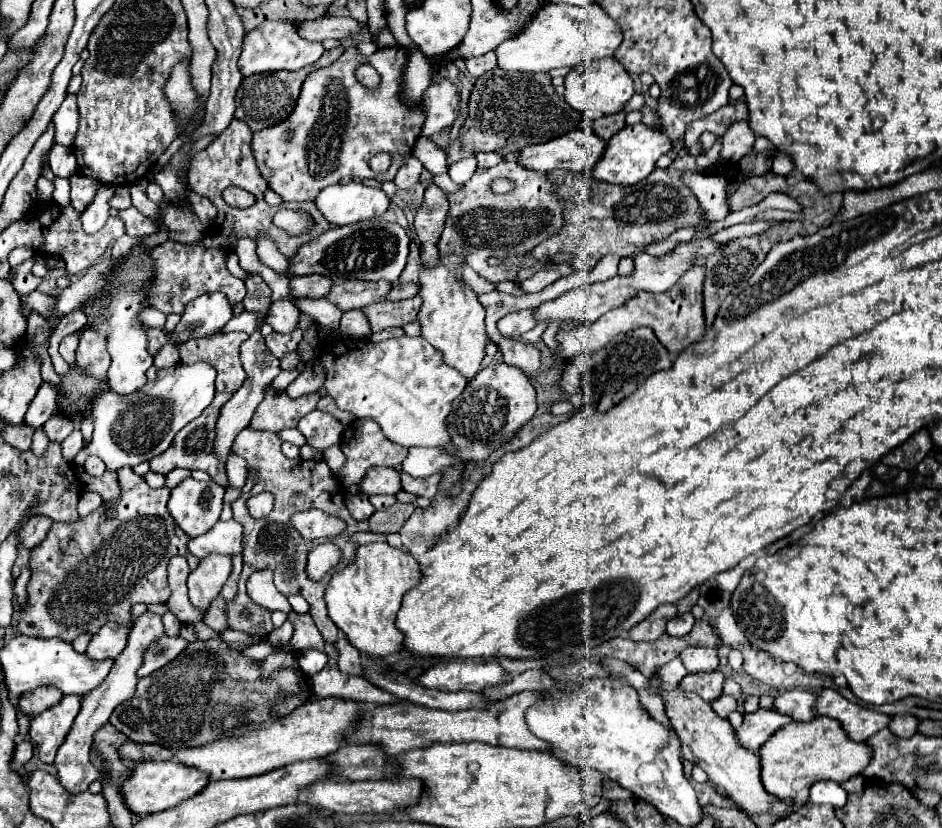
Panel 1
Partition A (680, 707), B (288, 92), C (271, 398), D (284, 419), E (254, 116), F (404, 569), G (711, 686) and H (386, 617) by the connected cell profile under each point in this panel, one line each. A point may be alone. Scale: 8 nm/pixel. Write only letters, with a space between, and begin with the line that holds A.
A
B E
C D
F H
G

